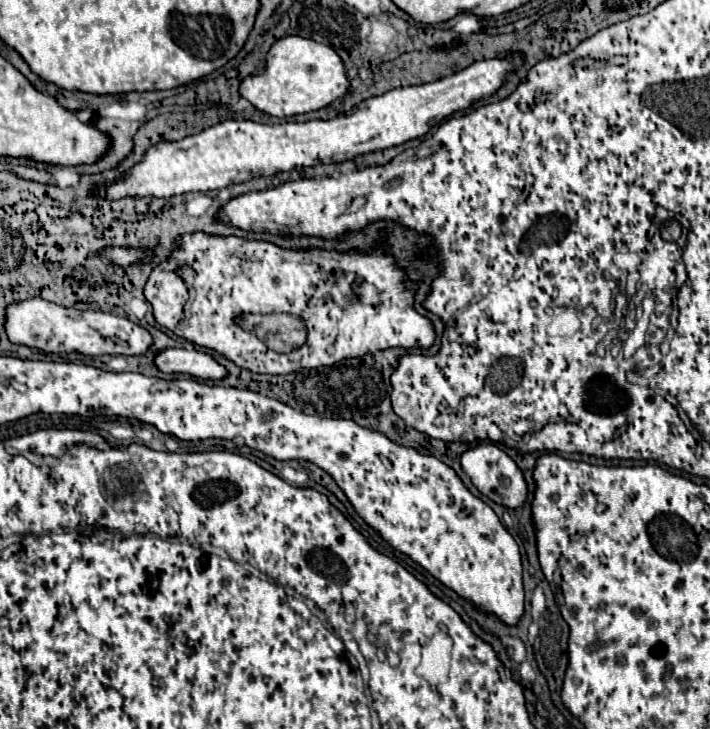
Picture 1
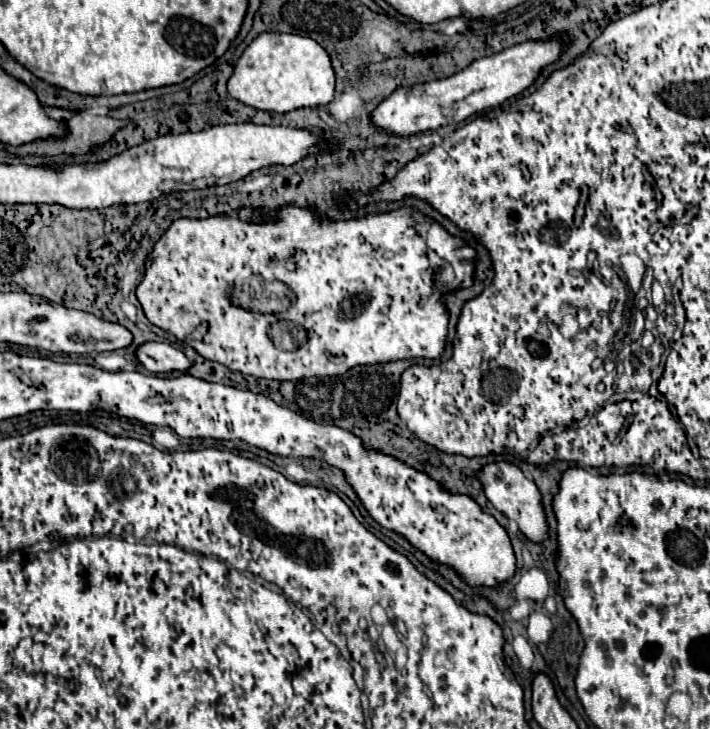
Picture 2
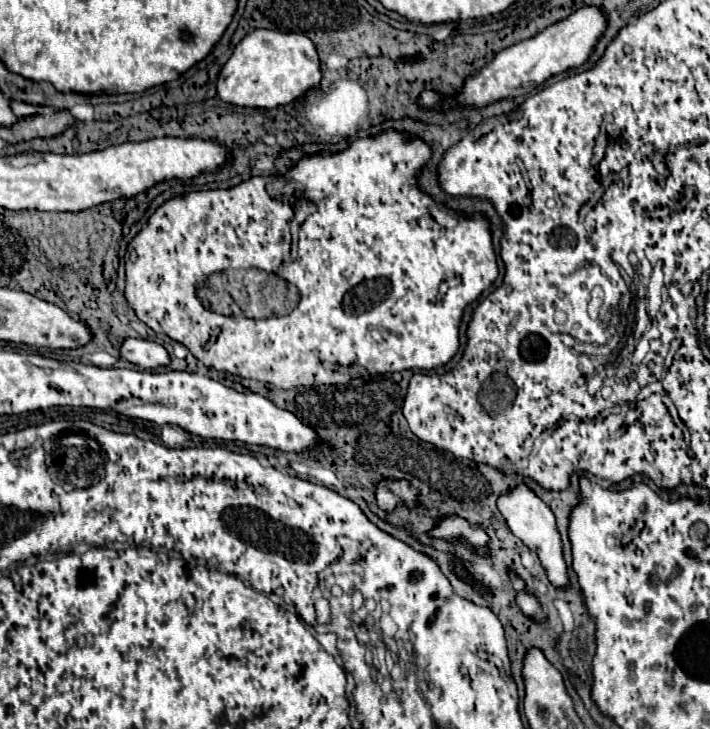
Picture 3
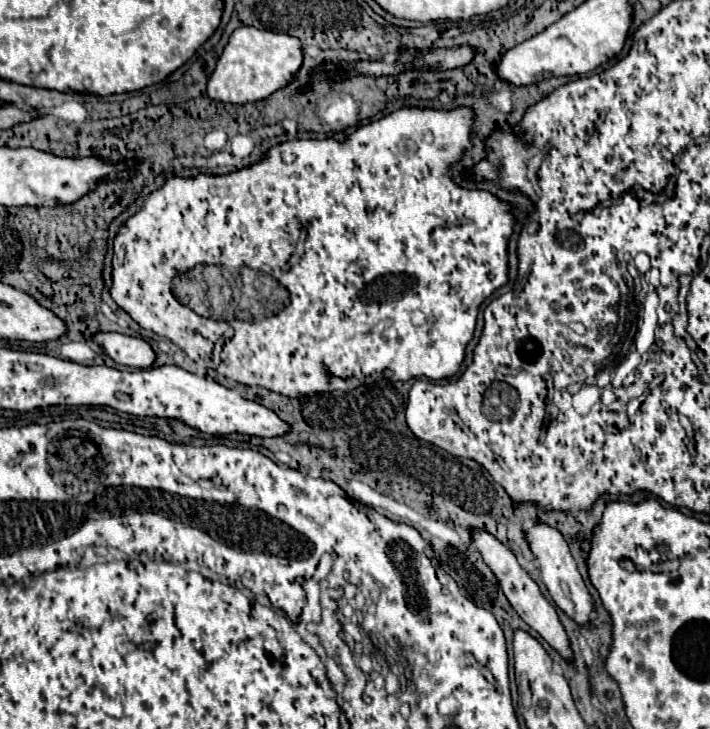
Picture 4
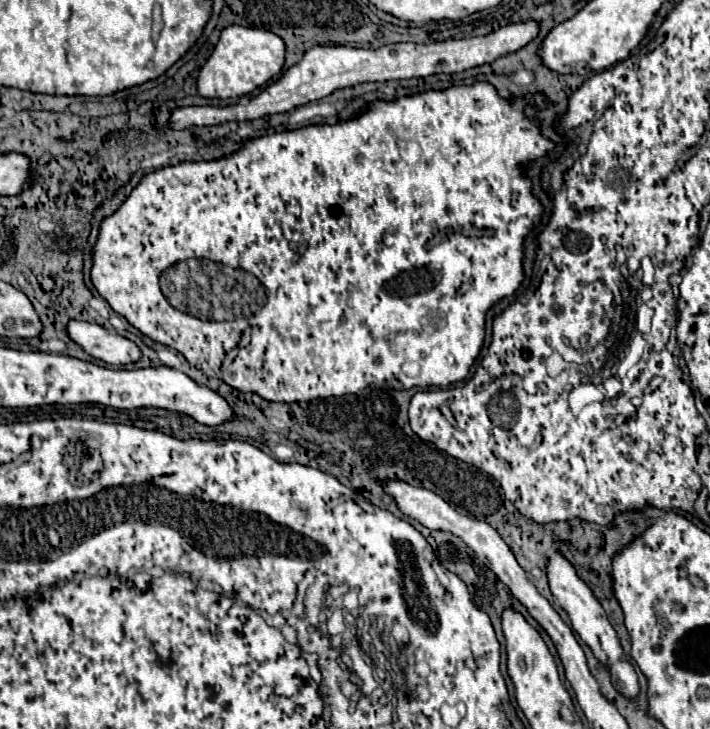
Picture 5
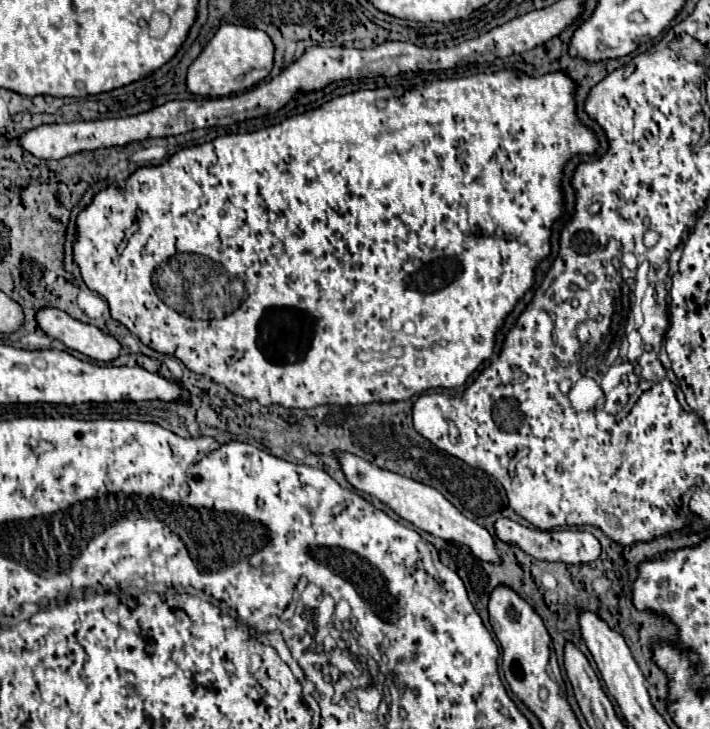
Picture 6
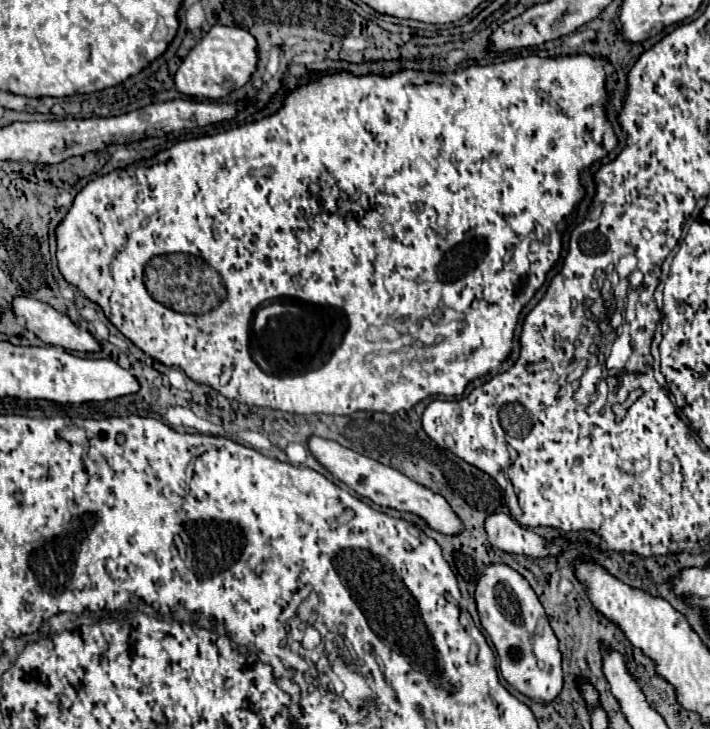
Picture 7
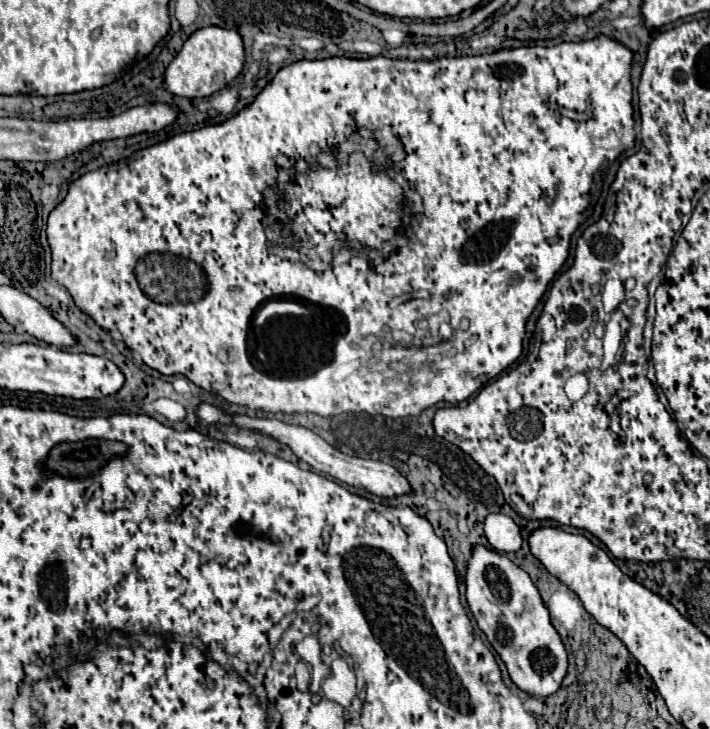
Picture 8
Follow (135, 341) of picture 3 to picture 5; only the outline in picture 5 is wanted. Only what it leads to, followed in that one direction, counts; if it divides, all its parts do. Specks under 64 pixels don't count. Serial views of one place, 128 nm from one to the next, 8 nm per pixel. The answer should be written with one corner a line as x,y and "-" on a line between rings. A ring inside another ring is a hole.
70,320
66,324
66,334
90,356
106,364
130,364
140,358
140,350
134,342
124,336
108,334
100,324

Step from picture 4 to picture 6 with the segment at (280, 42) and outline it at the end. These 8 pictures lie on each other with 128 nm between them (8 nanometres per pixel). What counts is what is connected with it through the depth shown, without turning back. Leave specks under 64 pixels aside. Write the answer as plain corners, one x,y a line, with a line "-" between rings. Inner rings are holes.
224,24
214,38
204,46
200,56
190,64
186,74
186,88
196,96
230,96
244,92
264,80
274,66
274,44
266,32
246,26

